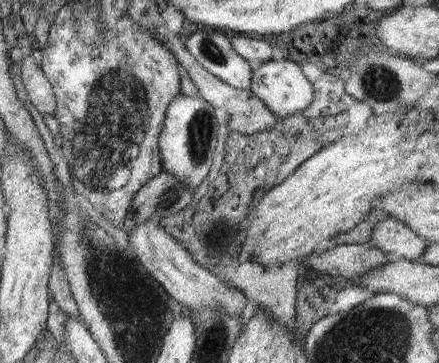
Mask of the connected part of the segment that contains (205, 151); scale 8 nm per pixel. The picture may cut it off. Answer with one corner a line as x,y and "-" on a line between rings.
179,92
169,103
163,129
159,135
159,157
163,170
179,178
179,182
189,189
197,187
216,163
220,148
221,121
215,117
217,108
201,96
192,98

